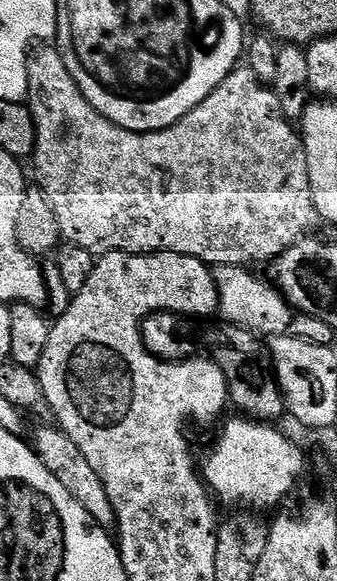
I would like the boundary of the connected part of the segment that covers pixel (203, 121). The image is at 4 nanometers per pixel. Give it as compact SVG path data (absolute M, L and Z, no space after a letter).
M37 45L30 50L27 65L27 85L29 94L27 106L35 121L35 149L31 156L31 164L37 170L39 186L42 193L51 201L51 209L55 209L55 217L59 217L61 238L65 243L79 245L79 249L87 249L94 257L107 253L122 251L132 255L150 255L151 253L183 253L187 257L195 257L213 267L248 267L253 263L272 264L273 260L291 245L306 238L309 226L315 220L313 198L311 197L311 177L307 173L307 153L294 120L288 119L283 113L283 105L279 105L279 97L273 92L272 86L266 85L255 77L248 65L238 66L226 79L211 92L205 100L191 113L187 113L175 125L166 131L128 131L116 127L103 113L99 113L83 97L79 85L75 85L75 77L63 65L63 57L57 52L56 46Z

